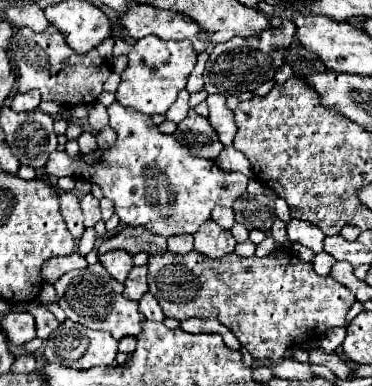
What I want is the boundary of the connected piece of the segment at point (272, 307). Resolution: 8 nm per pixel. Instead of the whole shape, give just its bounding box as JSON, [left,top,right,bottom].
[149,250,355,360]

